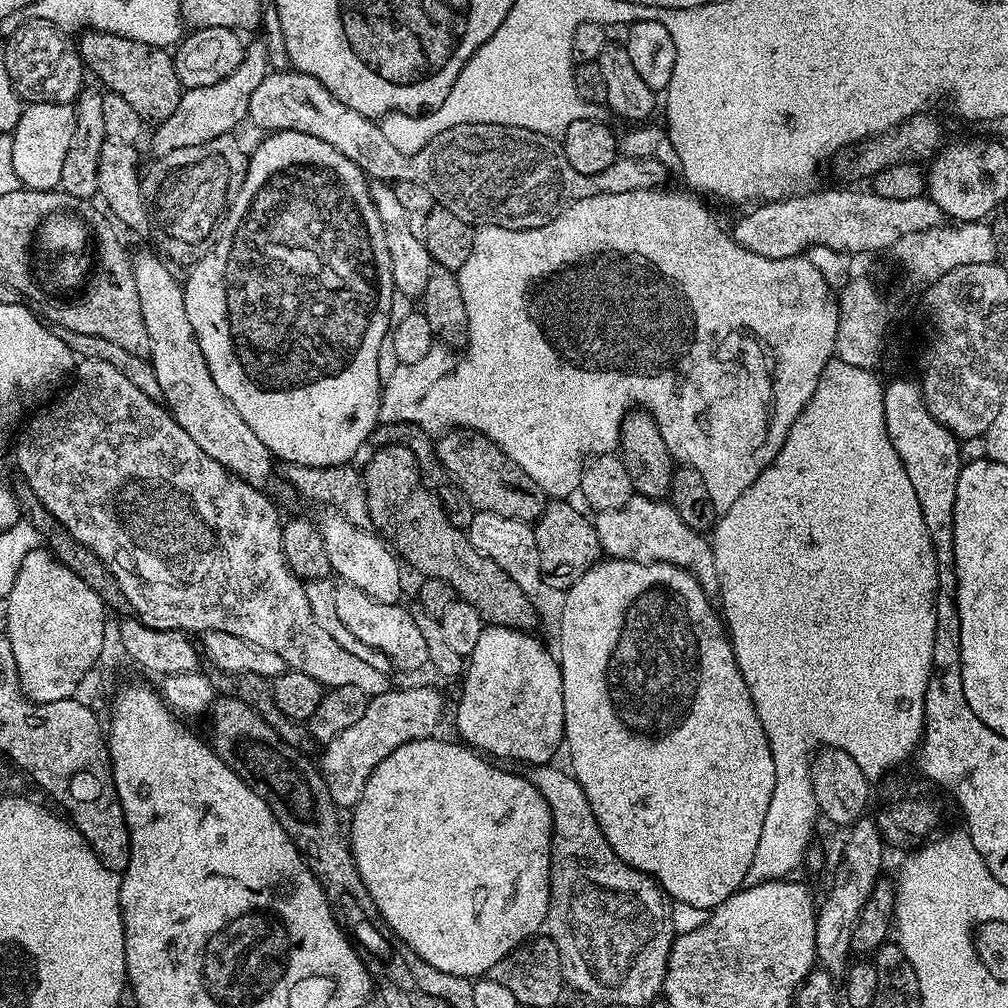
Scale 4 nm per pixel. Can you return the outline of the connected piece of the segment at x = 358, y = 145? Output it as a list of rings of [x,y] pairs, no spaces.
[[[269,71],[250,97],[248,117],[264,132],[271,134],[284,131],[298,131],[313,135],[328,142],[330,146],[354,162],[361,173],[364,172],[376,182],[388,182],[388,148],[393,141],[379,127],[377,121],[368,116],[360,116],[358,110],[350,110],[344,102],[338,102],[322,82],[305,72]]]

